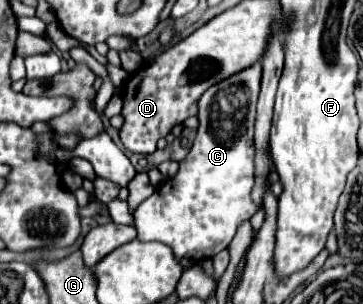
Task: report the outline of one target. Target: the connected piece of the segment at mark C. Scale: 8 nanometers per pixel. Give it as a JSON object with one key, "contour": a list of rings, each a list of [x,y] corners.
{"contour":[[[261,63],[243,69],[205,91],[205,95],[199,101],[197,137],[187,157],[179,163],[177,175],[171,177],[171,181],[165,181],[161,187],[157,187],[155,193],[149,199],[145,199],[133,213],[139,241],[165,243],[173,249],[173,253],[179,259],[201,263],[205,259],[213,259],[219,251],[227,249],[239,225],[255,215],[257,207],[253,205],[249,193],[253,187],[253,123],[259,83],[261,83]]]}

